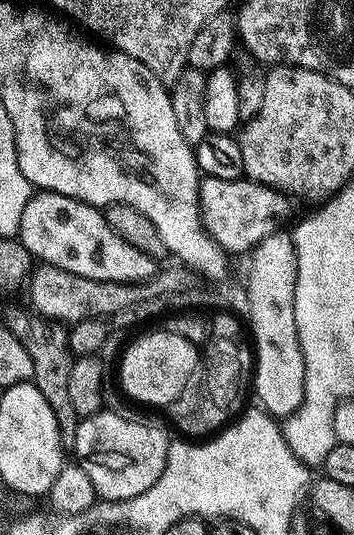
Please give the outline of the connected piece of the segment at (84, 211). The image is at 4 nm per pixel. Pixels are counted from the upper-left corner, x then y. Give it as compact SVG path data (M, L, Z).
M35 192L28 207L24 207L24 215L20 215L17 240L30 252L31 258L88 279L141 283L150 280L156 273L155 258L124 243L124 239L108 227L106 214L99 206L77 201L68 195Z

